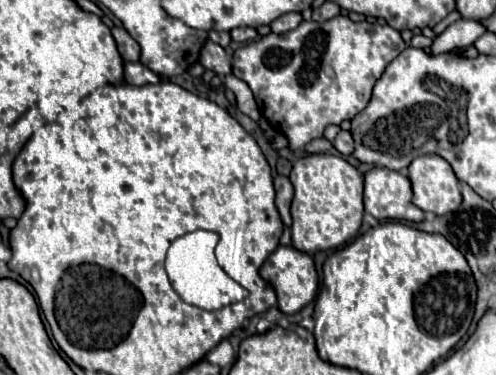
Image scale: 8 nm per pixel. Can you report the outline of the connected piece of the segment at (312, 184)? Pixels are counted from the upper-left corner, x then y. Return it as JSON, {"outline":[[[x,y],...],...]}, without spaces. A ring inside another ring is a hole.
{"outline":[[[307,155],[293,163],[289,179],[295,189],[291,201],[291,217],[293,217],[291,233],[295,249],[311,255],[315,251],[337,249],[357,235],[363,219],[363,175],[351,163],[335,155]]]}

